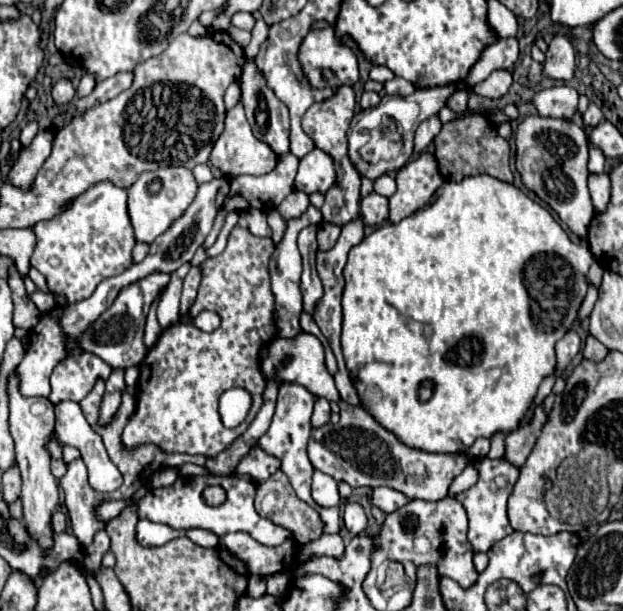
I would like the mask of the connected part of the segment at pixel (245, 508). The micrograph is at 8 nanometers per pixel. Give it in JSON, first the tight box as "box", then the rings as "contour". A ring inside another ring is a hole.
{"box":[94,475,290,545],"contour":[[[188,475],[188,477],[180,477],[170,487],[162,487],[162,489],[146,493],[142,499],[106,499],[106,501],[96,505],[94,513],[96,513],[98,521],[108,523],[108,521],[116,519],[124,509],[128,509],[128,505],[132,505],[132,501],[136,501],[138,519],[164,523],[164,525],[170,525],[174,529],[200,527],[200,529],[214,531],[216,535],[224,535],[224,533],[230,533],[230,531],[244,531],[244,533],[250,533],[262,545],[282,545],[286,539],[290,539],[290,531],[286,531],[282,527],[276,527],[272,521],[262,519],[256,513],[254,493],[256,493],[256,485],[246,477],[236,477],[236,475],[216,475],[216,477]],[[212,485],[220,485],[226,491],[226,501],[222,505],[208,505],[204,501],[202,491],[206,487],[212,487]]]}

